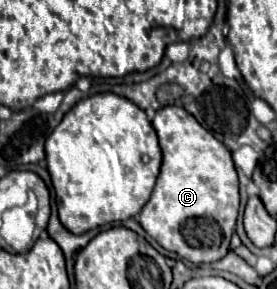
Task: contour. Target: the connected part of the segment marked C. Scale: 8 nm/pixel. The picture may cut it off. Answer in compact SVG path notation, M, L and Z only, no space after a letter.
M179 106L159 108L151 124L159 138L163 162L151 198L139 214L139 224L165 250L177 252L181 258L189 262L209 264L221 260L229 252L229 240L231 234L235 232L235 222L239 214L239 180L237 180L231 152L217 138L213 138L205 128L201 128L201 124L197 124L197 120L193 120L193 116L185 112L185 108Z

